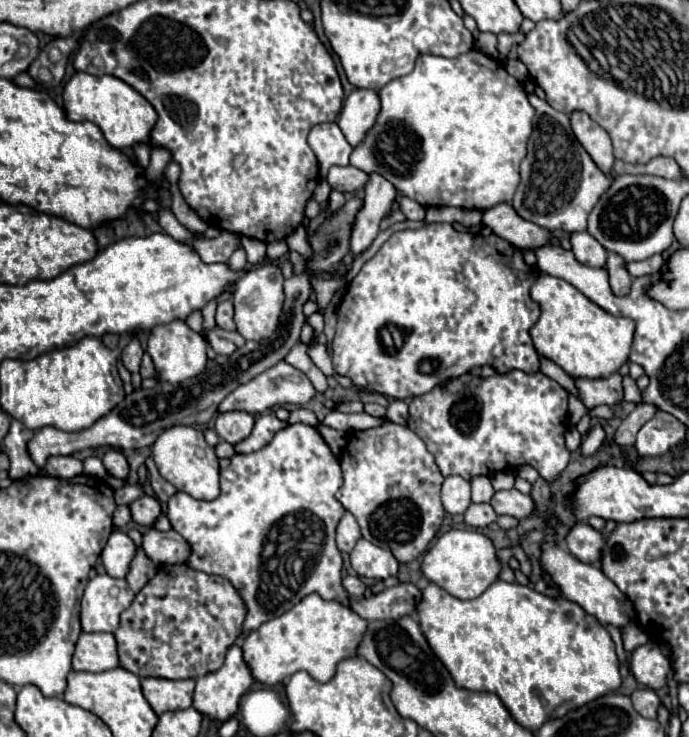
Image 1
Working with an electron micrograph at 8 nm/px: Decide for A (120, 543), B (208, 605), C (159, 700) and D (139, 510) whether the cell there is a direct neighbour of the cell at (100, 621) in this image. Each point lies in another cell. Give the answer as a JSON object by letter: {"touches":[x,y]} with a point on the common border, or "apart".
{"A":{"touches":[114,576]},"B":{"touches":[122,612]},"C":"apart","D":"apart"}

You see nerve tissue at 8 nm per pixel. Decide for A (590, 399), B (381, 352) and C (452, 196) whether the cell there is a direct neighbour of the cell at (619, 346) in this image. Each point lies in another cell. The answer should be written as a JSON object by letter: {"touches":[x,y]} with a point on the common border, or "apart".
{"A":{"touches":[595,377]},"B":{"touches":[539,315]},"C":"apart"}

